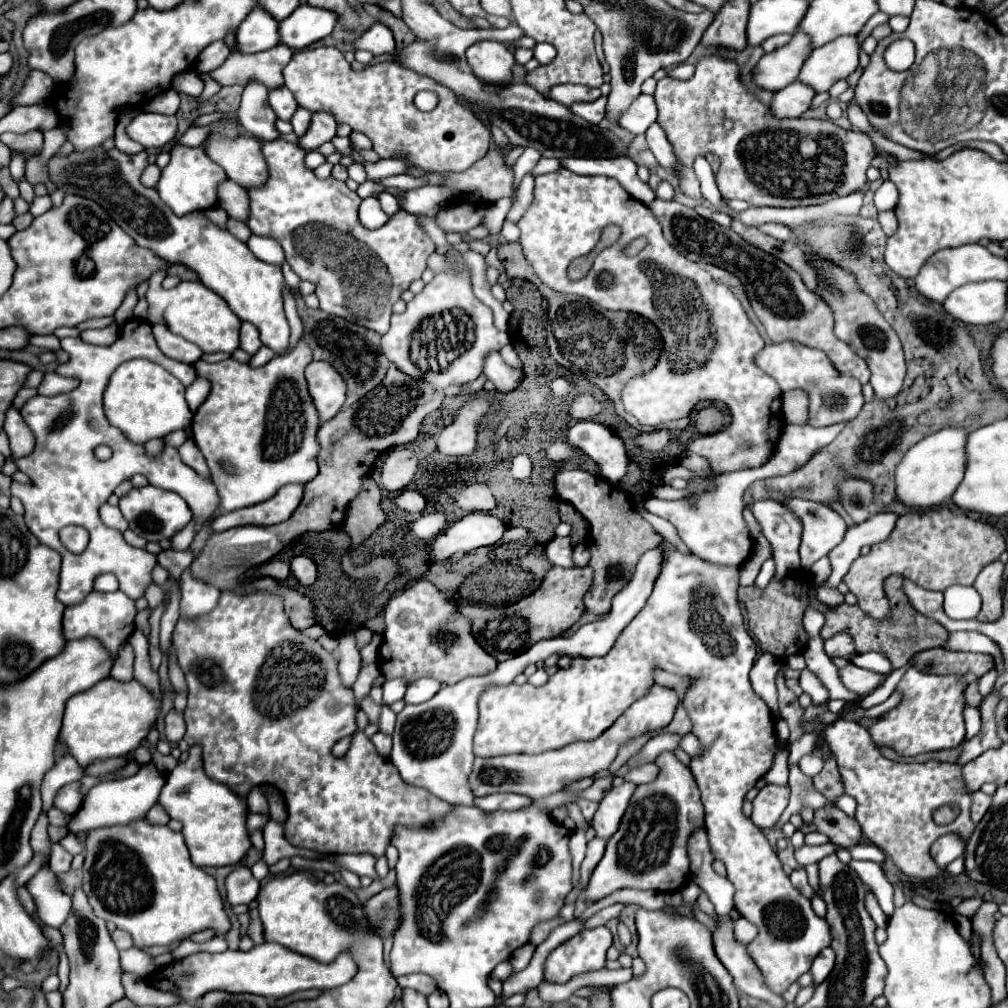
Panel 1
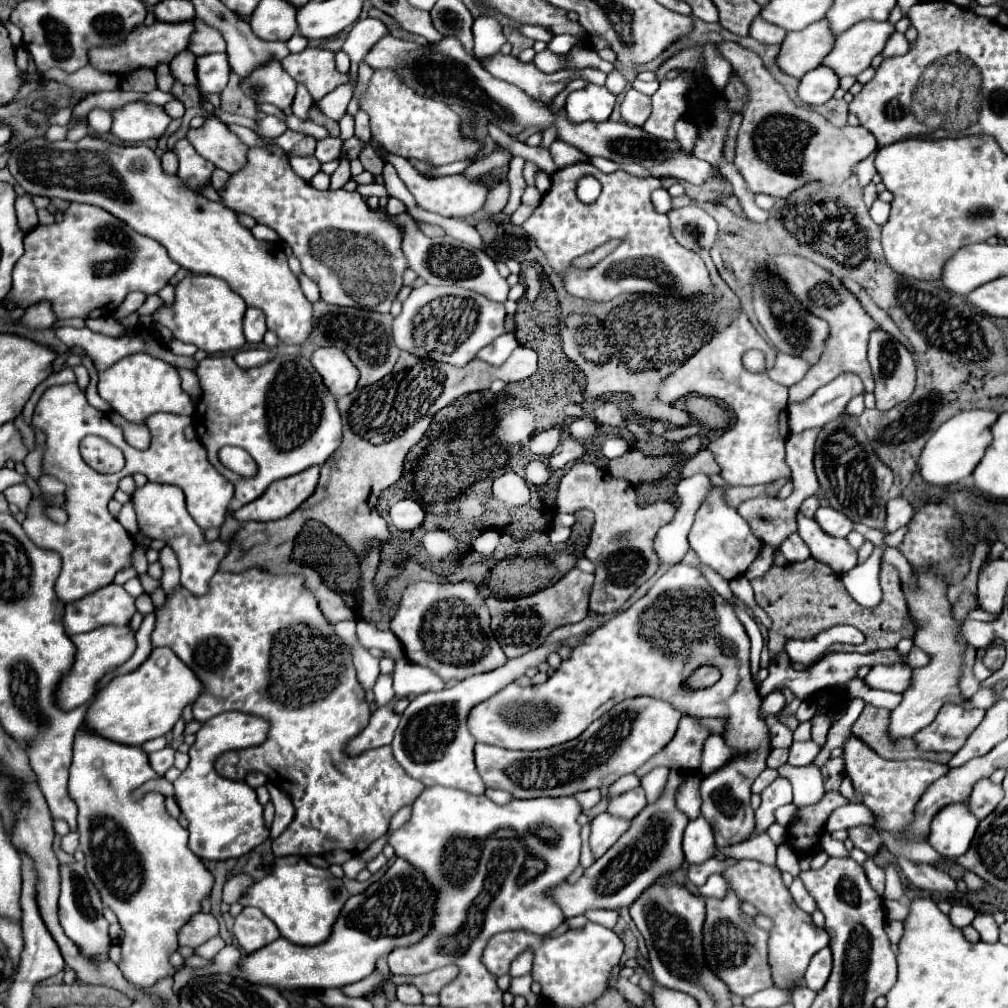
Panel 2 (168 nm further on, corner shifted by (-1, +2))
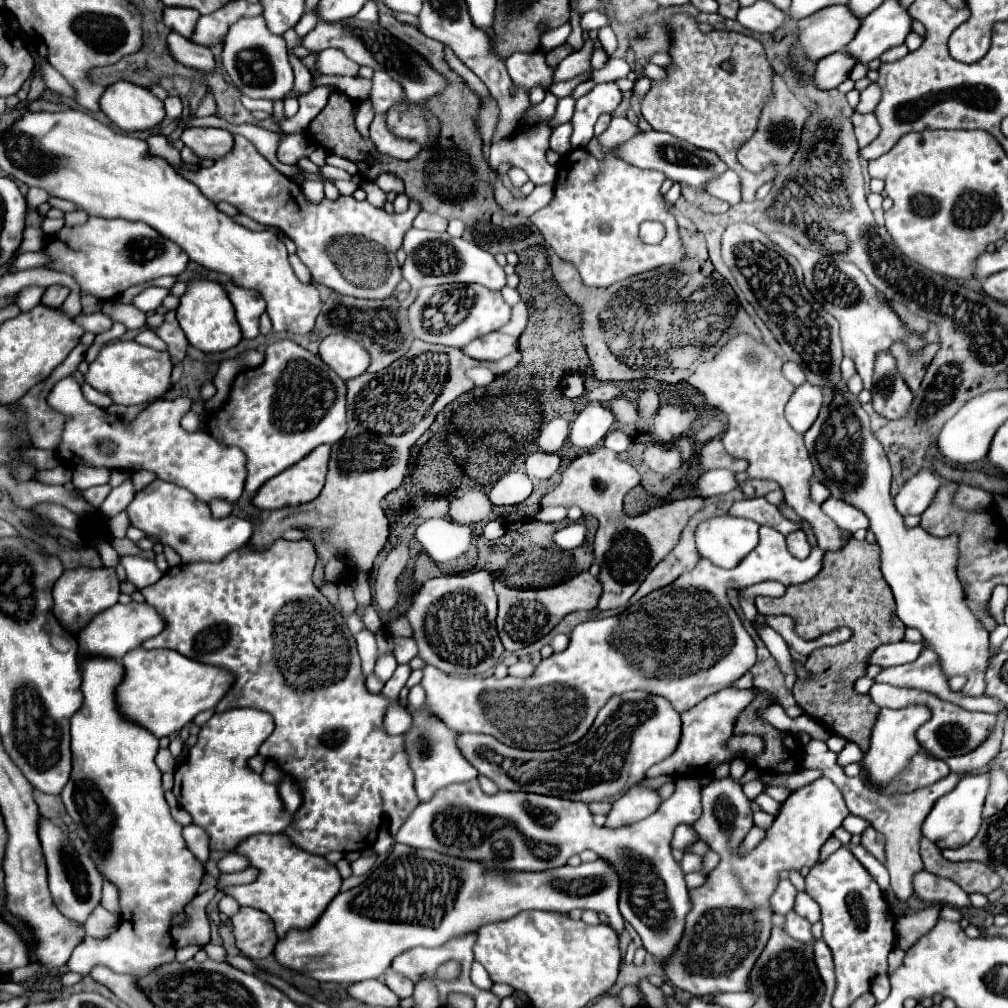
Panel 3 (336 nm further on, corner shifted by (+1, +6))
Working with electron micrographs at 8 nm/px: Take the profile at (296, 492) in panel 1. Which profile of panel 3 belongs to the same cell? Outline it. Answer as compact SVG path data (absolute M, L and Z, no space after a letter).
M322 445L316 447L308 457L304 457L304 461L300 461L300 465L294 465L292 469L286 469L284 473L280 473L278 477L272 477L270 481L266 481L258 493L252 499L252 505L258 509L282 509L282 507L294 507L300 503L308 503L312 501L324 487L324 477L326 477L326 467L328 467L328 457L330 457L330 445Z

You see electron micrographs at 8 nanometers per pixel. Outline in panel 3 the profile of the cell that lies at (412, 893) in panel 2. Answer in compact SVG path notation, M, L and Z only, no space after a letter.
M396 843L384 863L376 867L368 879L346 891L338 893L336 899L328 905L326 913L312 925L312 929L304 931L288 931L282 939L278 939L274 947L276 961L302 973L320 983L358 983L364 979L378 979L392 963L392 959L414 947L438 947L444 941L480 929L486 923L504 921L522 911L552 911L552 913L570 913L572 909L592 909L596 913L606 913L610 919L610 927L614 931L622 931L624 919L618 911L620 899L620 875L614 865L606 859L596 859L594 863L582 863L578 867L556 867L540 873L496 873L486 871L484 865L474 861L460 861L456 857L444 857L440 853L412 849L408 845Z

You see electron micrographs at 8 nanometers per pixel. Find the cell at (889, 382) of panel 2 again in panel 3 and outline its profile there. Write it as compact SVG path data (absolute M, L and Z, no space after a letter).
M880 351L874 363L872 405L886 419L902 417L912 403L912 391L896 369L896 359L890 351Z

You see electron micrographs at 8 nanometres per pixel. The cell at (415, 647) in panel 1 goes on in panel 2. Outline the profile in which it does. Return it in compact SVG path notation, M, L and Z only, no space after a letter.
M422 581L408 585L390 623L390 631L404 645L404 653L410 661L430 667L444 681L462 681L478 673L488 673L508 661L490 629L490 611L486 607L486 599L470 581L460 581L454 585Z

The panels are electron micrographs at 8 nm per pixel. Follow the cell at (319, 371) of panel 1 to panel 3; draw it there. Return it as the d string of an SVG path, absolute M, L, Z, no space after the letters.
M328 335L320 343L318 355L344 381L354 379L368 369L368 353L364 353L356 341L344 335Z

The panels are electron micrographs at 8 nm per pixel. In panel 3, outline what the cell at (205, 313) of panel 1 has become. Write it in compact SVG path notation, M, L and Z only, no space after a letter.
M190 279L186 293L180 297L180 305L176 309L176 319L188 337L190 345L204 353L226 351L240 343L242 331L234 317L234 307L228 297L228 291L222 283L210 279Z

